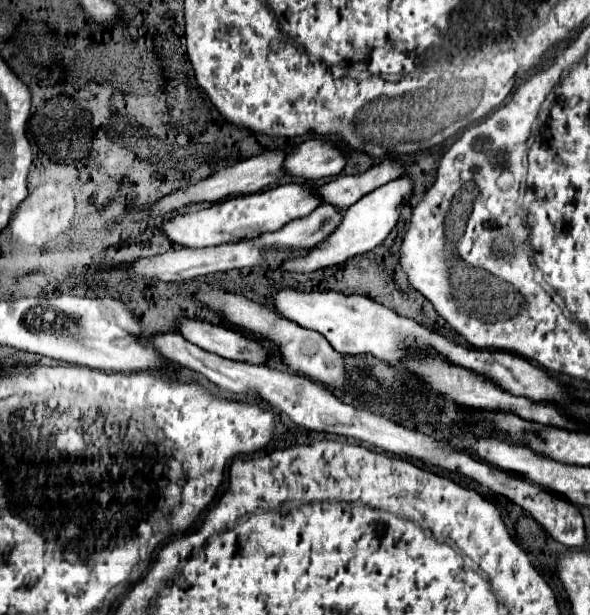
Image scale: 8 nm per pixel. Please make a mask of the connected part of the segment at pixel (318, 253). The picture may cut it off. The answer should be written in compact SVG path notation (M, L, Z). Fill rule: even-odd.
M401 177L401 179L395 179L395 181L381 185L377 191L371 191L365 197L361 197L355 205L351 205L345 211L341 225L329 235L329 239L315 245L307 257L297 257L293 261L287 261L283 265L283 269L309 273L309 271L317 271L321 267L339 265L339 263L347 261L349 257L355 257L355 255L361 255L361 253L375 249L391 233L391 229L397 225L399 215L401 215L401 207L405 203L405 199L411 195L411 191L413 191L411 177Z

